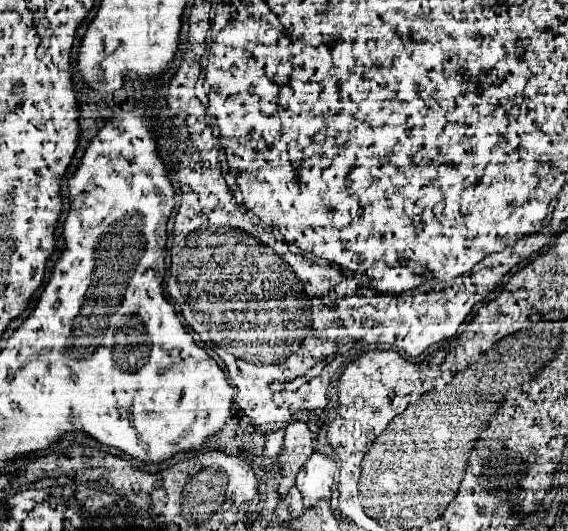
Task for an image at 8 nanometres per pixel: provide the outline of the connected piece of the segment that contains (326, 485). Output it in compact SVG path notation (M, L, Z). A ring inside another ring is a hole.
M314 452L296 476L296 486L302 494L304 508L316 508L320 500L330 500L336 466L328 466L328 456Z

